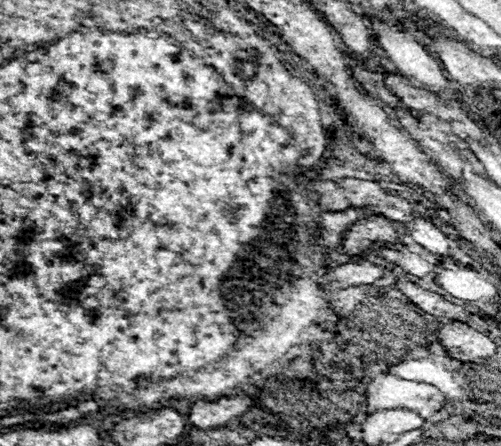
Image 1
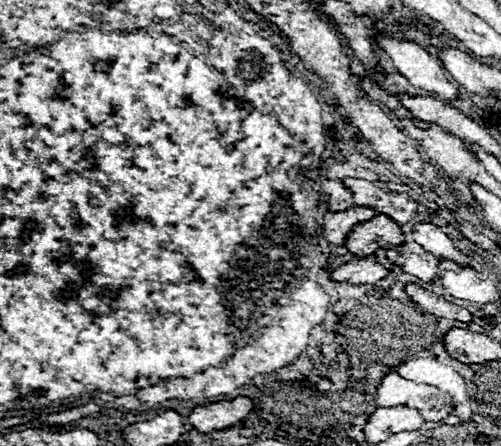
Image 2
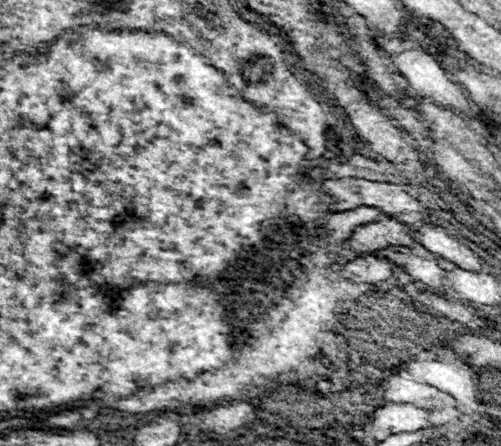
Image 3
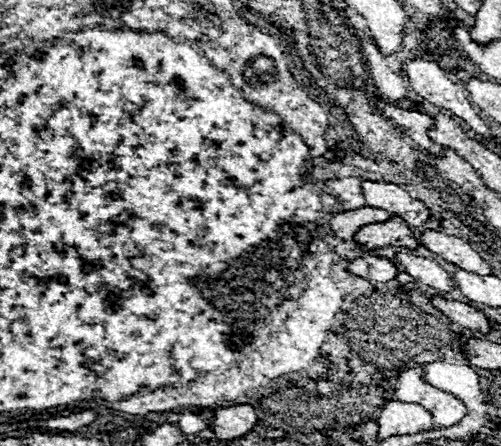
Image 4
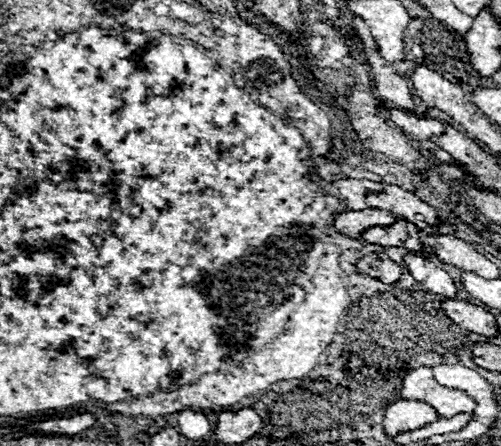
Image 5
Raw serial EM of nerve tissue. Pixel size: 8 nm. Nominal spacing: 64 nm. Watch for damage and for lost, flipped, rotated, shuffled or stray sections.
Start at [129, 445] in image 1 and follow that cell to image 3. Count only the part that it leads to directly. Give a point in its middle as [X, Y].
[154, 439]

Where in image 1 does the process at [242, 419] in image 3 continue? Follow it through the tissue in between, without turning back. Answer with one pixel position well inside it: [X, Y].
[205, 414]

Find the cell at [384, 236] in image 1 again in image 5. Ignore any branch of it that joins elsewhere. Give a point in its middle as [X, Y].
[400, 234]

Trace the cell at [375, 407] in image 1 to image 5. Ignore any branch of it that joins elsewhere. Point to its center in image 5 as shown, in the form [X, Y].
[419, 384]

